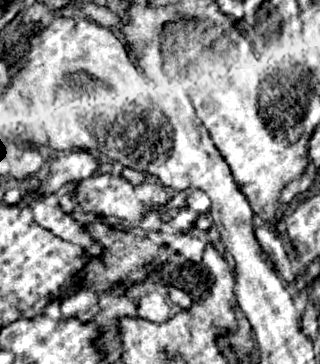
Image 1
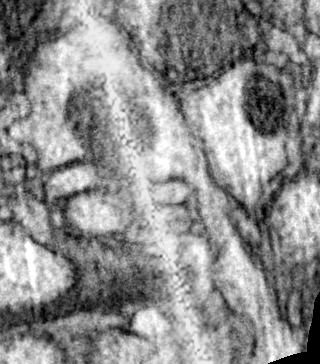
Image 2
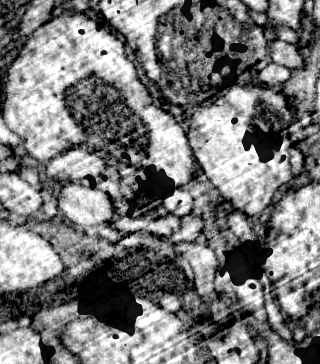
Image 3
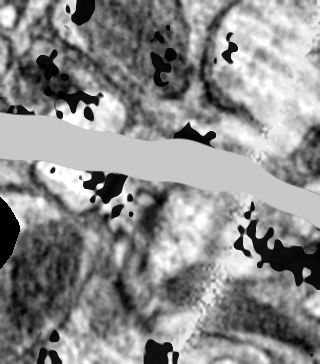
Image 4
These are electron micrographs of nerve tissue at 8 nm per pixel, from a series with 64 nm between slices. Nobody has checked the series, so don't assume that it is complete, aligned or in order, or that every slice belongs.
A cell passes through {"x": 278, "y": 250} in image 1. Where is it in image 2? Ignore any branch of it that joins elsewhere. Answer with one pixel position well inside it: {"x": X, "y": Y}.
{"x": 244, "y": 224}

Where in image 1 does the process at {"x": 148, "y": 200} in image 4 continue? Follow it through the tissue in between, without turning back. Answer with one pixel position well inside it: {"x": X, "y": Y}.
{"x": 197, "y": 201}

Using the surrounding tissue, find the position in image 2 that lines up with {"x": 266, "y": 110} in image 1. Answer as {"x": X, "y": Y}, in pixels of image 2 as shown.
{"x": 252, "y": 102}

